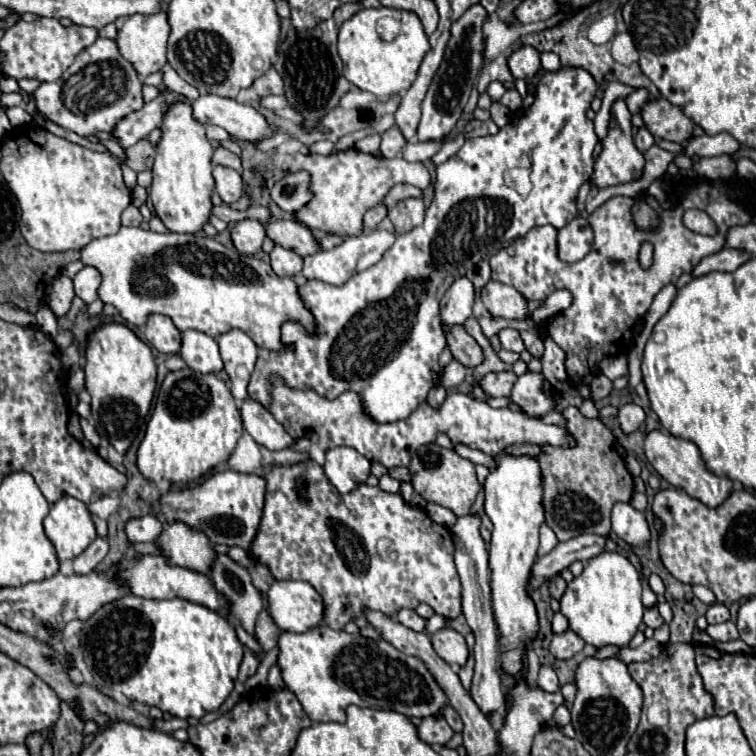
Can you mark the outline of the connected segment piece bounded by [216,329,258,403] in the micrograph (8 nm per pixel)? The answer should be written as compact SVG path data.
M230 329L224 335L216 337L220 345L220 355L224 361L224 369L230 375L232 381L232 395L238 403L248 399L246 385L250 379L250 373L254 371L256 363L256 353L258 347L256 343L240 329Z

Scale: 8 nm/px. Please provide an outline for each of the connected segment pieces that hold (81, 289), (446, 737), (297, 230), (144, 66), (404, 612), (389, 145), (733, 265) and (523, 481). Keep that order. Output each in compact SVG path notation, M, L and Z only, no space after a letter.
M84 267L74 277L74 291L84 303L92 303L96 301L96 291L100 287L100 281L102 281L102 275L96 267Z
M442 715L424 717L418 725L418 737L428 745L446 745L452 739L454 731L448 727Z
M280 219L280 221L270 221L264 225L266 235L280 247L290 249L294 253L298 253L300 257L304 255L312 255L312 251L318 251L318 243L314 241L312 233L308 227L304 227L298 221L288 221L288 219Z
M166 13L156 15L132 15L118 31L118 51L132 63L140 77L160 71L166 65L166 41L170 25Z
M400 609L400 611L396 613L396 619L398 619L402 625L406 625L406 627L410 627L410 629L414 629L414 631L424 631L424 625L426 625L426 619L418 617L418 613L412 611L412 609Z
M396 127L388 129L384 135L382 135L382 143L380 143L380 153L384 157L396 157L400 155L400 151L404 149L406 141L404 137L400 135L400 131L396 131Z
M722 249L714 255L704 257L694 269L692 269L692 277L700 277L700 275L708 275L712 271L736 271L742 263L746 263L752 255L748 255L748 251L740 251L740 249Z
M494 455L494 469L486 477L486 501L484 511L494 523L490 543L490 571L492 571L492 609L500 635L500 663L508 673L520 669L526 643L538 631L536 607L526 591L530 569L538 549L538 527L544 523L542 505L542 471L534 455Z

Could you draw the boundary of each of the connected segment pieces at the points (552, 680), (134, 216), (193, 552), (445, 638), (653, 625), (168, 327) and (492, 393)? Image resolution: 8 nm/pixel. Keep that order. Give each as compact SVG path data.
M540 667L538 687L540 687L542 691L548 691L548 693L558 693L558 691L560 691L560 683L558 683L558 677L556 677L554 669L550 669L550 667Z
M128 205L124 209L124 213L122 213L122 225L126 225L126 227L140 227L140 223L142 223L142 215L140 215L138 207Z
M170 523L164 527L162 535L158 537L158 543L164 549L164 555L170 563L208 573L208 567L212 565L212 559L216 559L216 553L212 551L212 545L200 531L192 531L190 527L184 527L184 523Z
M442 627L440 631L432 633L432 645L434 645L434 651L448 663L448 665L458 665L462 667L466 663L466 657L468 657L468 647L466 647L466 641L464 637L454 631L452 627Z
M654 607L654 609L648 609L648 611L644 611L644 623L646 623L650 629L660 629L660 627L664 625L664 619L660 617L658 609Z
M150 315L144 335L160 353L166 355L174 355L182 347L182 333L176 329L172 319L164 315Z
M500 371L500 373L486 373L482 379L474 381L488 397L508 397L508 391L516 383L514 371Z

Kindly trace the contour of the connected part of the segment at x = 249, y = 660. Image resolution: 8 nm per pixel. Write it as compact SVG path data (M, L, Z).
M246 649L246 653L244 653L244 661L242 661L242 665L240 665L238 681L240 681L240 683L244 683L248 677L252 677L252 675L256 673L258 665L260 665L260 659L256 657L256 653L254 653L254 651L250 651L250 649Z

